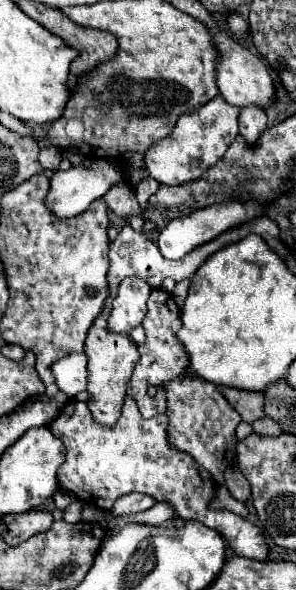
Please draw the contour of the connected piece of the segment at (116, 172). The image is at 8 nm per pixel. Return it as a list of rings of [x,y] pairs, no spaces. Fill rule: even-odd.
[[[98,159],[98,161],[84,161],[82,165],[78,167],[70,167],[66,171],[56,171],[50,179],[50,189],[48,189],[48,195],[44,199],[48,211],[52,211],[52,215],[56,215],[58,219],[70,219],[70,217],[76,217],[80,213],[84,213],[90,203],[94,199],[100,199],[114,183],[122,181],[122,169],[118,165],[116,159]]]

